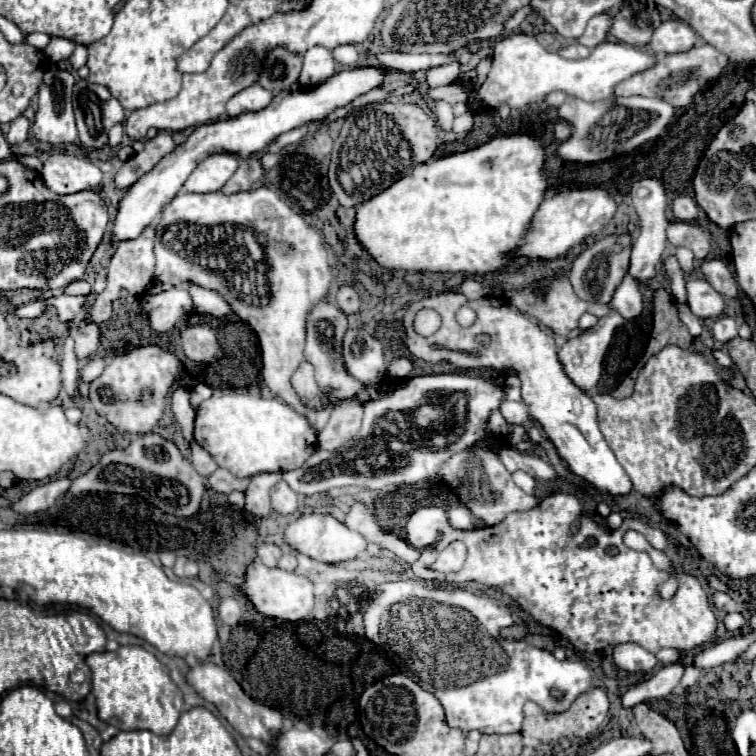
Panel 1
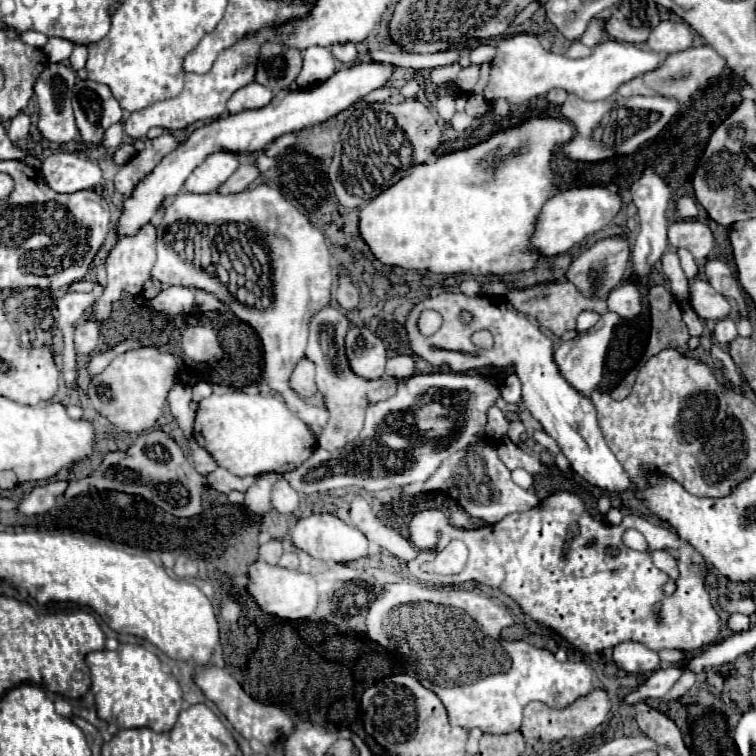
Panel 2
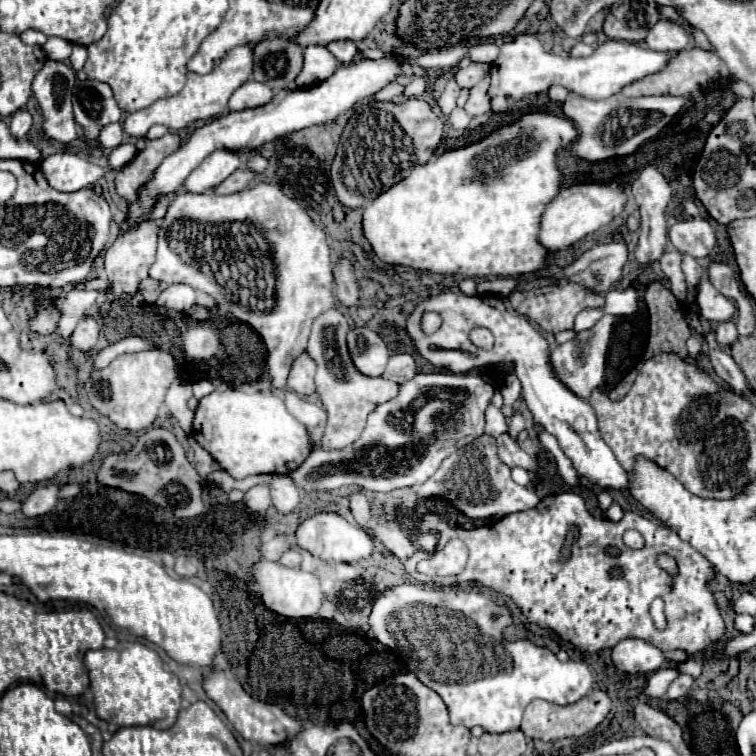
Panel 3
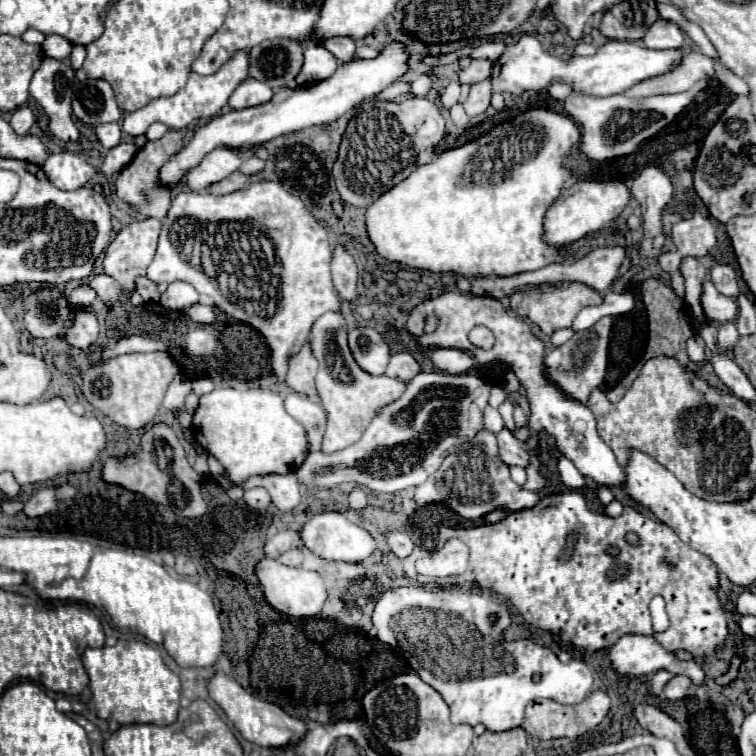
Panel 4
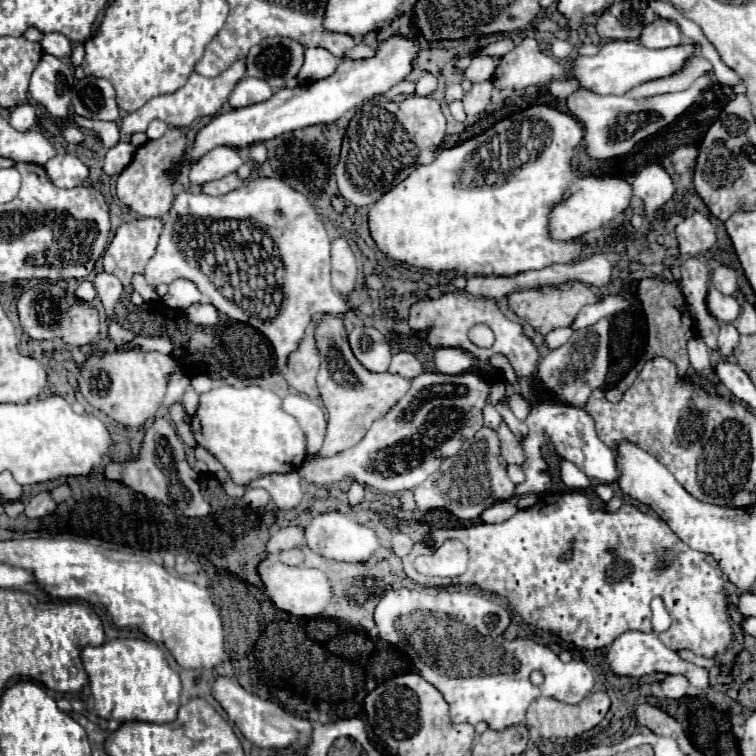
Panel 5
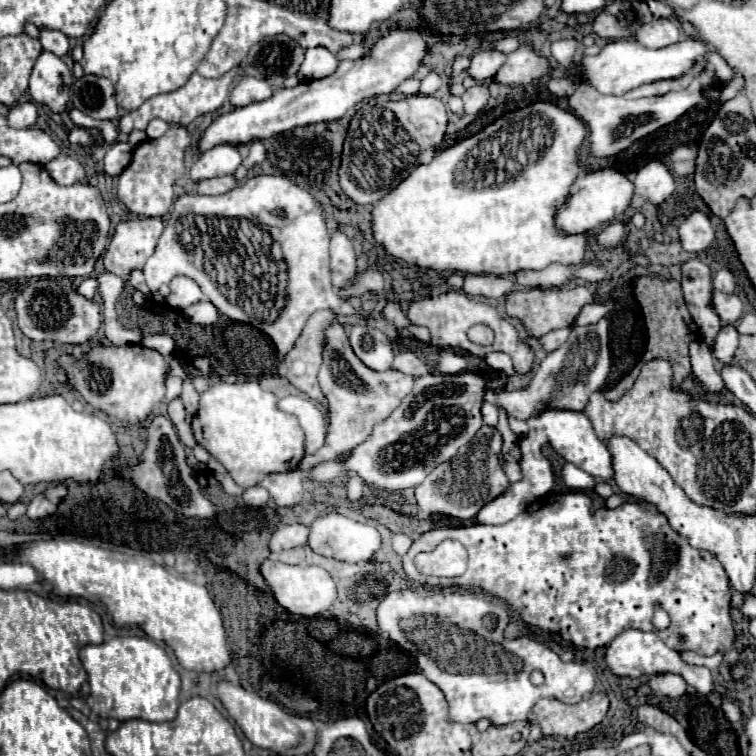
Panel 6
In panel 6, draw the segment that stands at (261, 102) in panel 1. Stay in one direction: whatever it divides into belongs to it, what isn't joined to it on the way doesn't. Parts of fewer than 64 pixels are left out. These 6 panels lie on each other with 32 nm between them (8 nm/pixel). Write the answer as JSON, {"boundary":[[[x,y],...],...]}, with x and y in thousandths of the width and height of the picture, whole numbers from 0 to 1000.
{"boundary":[[[317,101],[304,122],[304,135],[310,140],[328,140],[333,135],[344,135],[360,127],[360,116],[352,106],[336,101]]]}

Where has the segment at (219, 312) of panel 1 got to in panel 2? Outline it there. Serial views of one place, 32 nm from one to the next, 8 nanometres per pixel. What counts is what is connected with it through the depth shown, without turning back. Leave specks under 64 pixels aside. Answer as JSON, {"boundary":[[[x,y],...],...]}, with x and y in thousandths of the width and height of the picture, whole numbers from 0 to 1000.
{"boundary":[[[259,384],[259,397],[262,397],[262,405],[265,405],[270,413],[294,410],[294,407],[296,407],[296,402],[291,402],[291,397],[286,397],[286,392],[275,392],[275,386]]]}

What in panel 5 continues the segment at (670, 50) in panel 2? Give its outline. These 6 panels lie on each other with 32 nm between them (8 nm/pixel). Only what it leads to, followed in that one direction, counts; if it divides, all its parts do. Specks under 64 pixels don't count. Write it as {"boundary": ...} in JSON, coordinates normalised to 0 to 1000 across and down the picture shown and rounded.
{"boundary":[[[870,24],[862,32],[849,37],[849,45],[844,56],[854,63],[884,63],[902,56],[902,45],[897,40],[897,32],[889,26]]]}

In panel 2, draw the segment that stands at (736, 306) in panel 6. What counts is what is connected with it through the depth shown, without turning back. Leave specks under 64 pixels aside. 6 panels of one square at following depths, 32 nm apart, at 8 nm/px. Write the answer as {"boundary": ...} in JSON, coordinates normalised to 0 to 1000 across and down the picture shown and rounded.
{"boundary":[[[931,368],[913,373],[913,405],[926,421],[934,421],[934,423],[963,421],[968,410],[966,399],[955,389],[950,389]]]}

